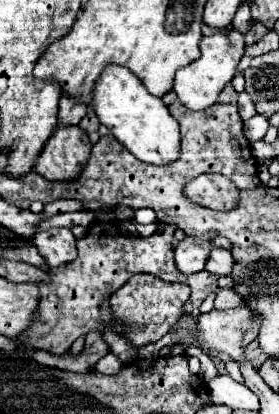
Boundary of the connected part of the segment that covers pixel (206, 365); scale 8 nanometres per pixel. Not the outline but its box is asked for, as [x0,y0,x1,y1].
[185,346,217,380]

